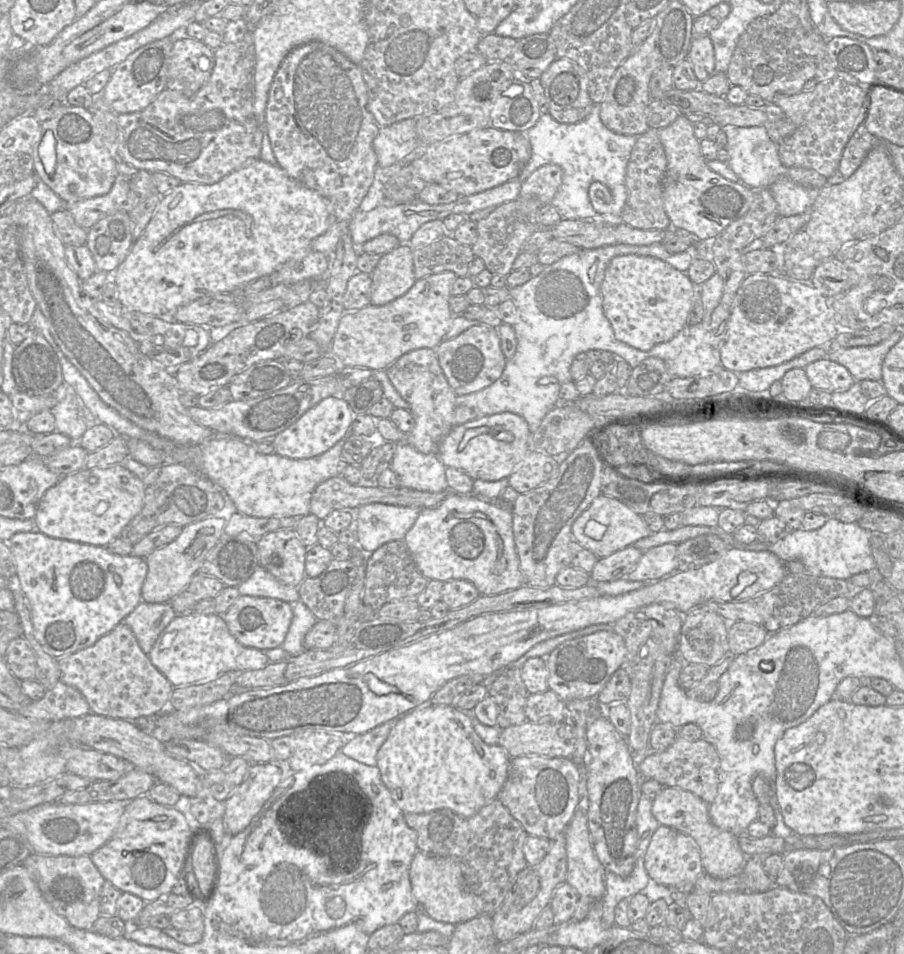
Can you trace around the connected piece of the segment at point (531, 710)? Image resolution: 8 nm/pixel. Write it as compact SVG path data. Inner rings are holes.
M548 689L528 696L525 715L529 722L554 725L563 722L565 708L566 702L554 691Z

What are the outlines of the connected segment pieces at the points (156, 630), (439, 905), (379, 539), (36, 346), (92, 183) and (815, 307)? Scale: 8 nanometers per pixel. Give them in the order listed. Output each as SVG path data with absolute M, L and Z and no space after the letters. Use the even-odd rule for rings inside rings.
M142 600L121 623L131 629L142 651L148 654L158 636L176 616L169 602L146 603Z
M417 851L410 865L409 878L418 905L436 921L458 925L485 913L484 900L467 889L462 866L452 857Z
M371 503L354 510L359 548L370 555L384 544L403 540L422 509Z
M31 327L24 341L15 347L12 371L18 389L28 395L56 394L64 383L55 350L38 330Z
M63 104L54 117L41 123L41 142L38 155L44 172L50 177L49 187L64 204L107 194L115 181L118 159L111 153L99 133L95 120L88 108Z
M764 273L747 275L730 307L730 319L725 339L719 349L723 368L744 372L757 368L776 366L818 347L827 346L838 334L830 301L812 285L812 280L793 281L785 276Z

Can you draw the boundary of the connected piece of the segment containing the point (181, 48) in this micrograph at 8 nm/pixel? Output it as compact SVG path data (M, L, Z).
M178 37L172 44L166 89L192 96L207 82L214 64L214 50L203 41Z

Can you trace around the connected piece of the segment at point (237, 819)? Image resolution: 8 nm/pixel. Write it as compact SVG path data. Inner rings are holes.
M278 761L251 764L242 783L225 799L223 822L234 836L248 827L283 777Z

